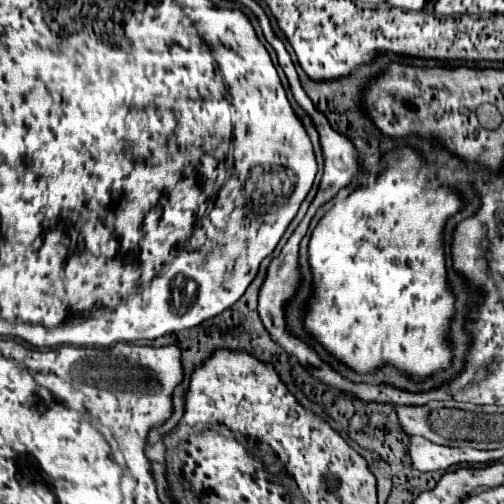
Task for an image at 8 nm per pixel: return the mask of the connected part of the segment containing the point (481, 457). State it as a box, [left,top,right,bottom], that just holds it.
[407,435,495,473]

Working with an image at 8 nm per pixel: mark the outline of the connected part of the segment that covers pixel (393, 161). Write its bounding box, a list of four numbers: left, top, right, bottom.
[305,147,463,381]

